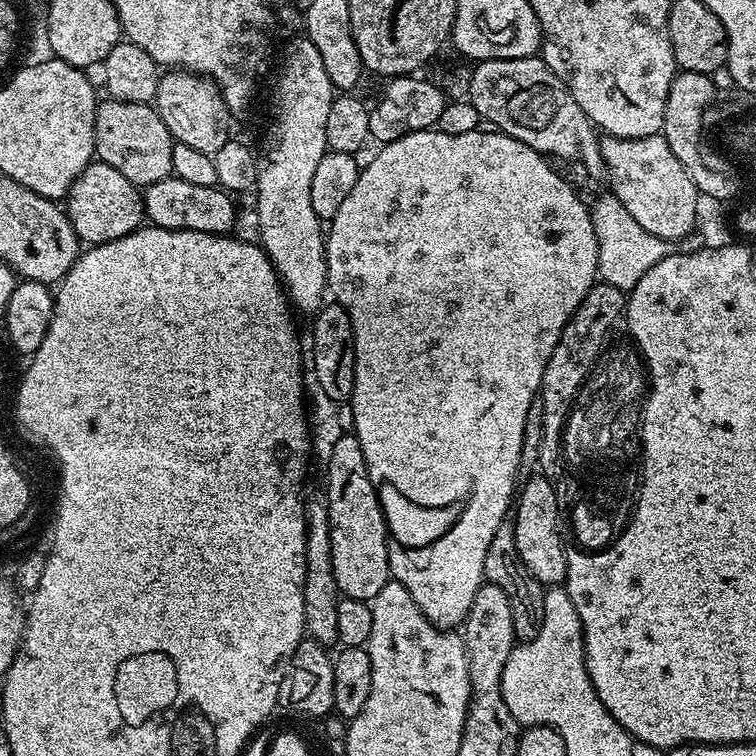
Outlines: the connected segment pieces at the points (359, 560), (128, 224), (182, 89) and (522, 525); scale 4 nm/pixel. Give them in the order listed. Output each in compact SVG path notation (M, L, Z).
M340 434L332 444L332 453L328 456L328 518L330 520L330 558L334 568L334 582L338 586L341 597L349 596L355 600L371 602L386 586L390 578L388 571L388 545L390 535L388 521L384 514L378 489L366 470L366 458L362 454L362 446L354 434Z
M93 162L74 178L66 197L68 220L74 226L76 237L88 246L114 242L135 232L145 223L144 197L141 189L114 170L114 166Z
M165 71L158 82L154 107L162 122L166 122L166 130L170 130L175 143L194 146L194 150L202 150L202 154L211 156L212 153L222 150L222 146L230 138L230 113L224 105L220 88L213 80L201 76L199 72Z
M544 474L535 475L525 482L524 489L522 484L514 504L518 554L529 576L541 586L560 586L568 579L568 559L564 553L562 535L562 508L558 500L556 504L556 488L548 481L551 479Z

